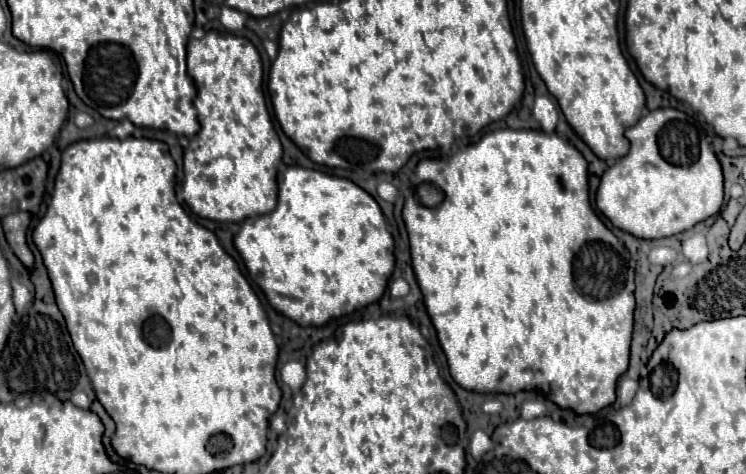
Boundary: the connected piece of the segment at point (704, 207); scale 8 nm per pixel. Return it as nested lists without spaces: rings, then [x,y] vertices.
[[[658,108],[648,112],[644,118],[640,118],[638,124],[634,124],[626,132],[630,152],[602,174],[596,192],[596,208],[616,228],[642,240],[674,236],[714,216],[722,206],[724,190],[720,162],[710,148],[712,136],[712,128],[700,116],[688,116],[676,108]]]

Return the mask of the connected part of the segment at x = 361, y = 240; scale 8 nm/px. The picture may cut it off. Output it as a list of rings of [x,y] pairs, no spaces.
[[[300,166],[288,168],[278,182],[276,210],[242,222],[234,248],[242,256],[254,284],[262,288],[270,306],[300,326],[326,326],[356,308],[376,302],[394,270],[394,240],[376,200],[354,182]]]

